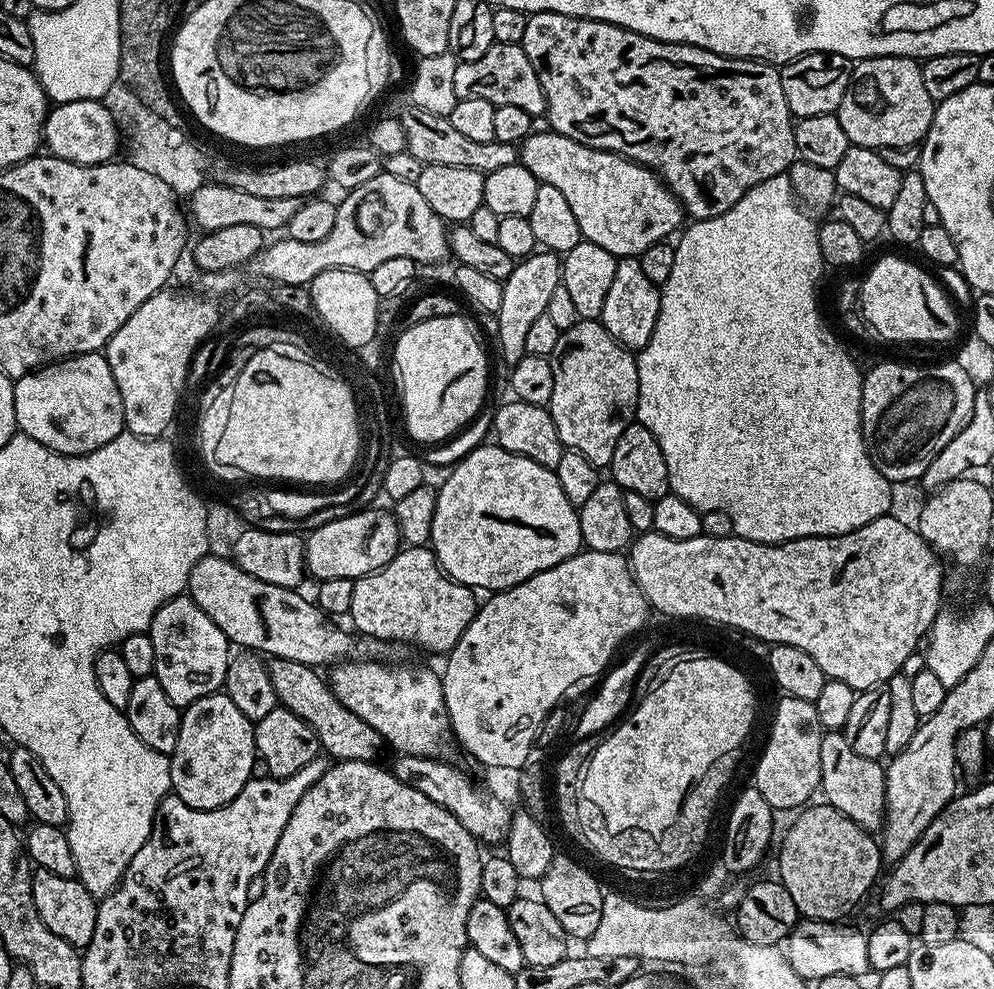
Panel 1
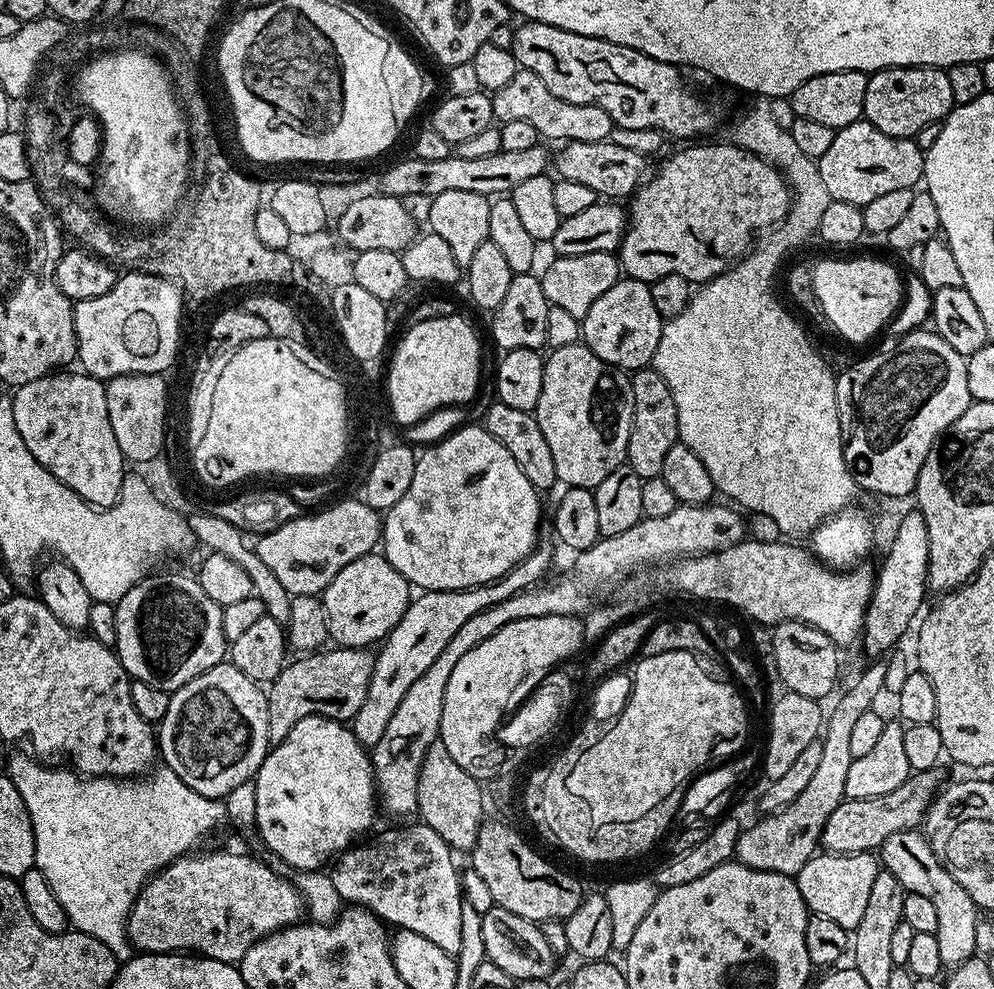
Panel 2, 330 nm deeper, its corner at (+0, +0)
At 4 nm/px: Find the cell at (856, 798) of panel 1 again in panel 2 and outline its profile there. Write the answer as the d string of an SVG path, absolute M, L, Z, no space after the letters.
M923 831L895 832L886 838L886 842L878 850L883 867L898 882L902 882L905 893L922 894L922 898L930 898L938 910L938 951L942 954L944 968L951 970L962 962L973 959L976 952L976 903L962 890L962 886L951 876L939 856L928 845Z

